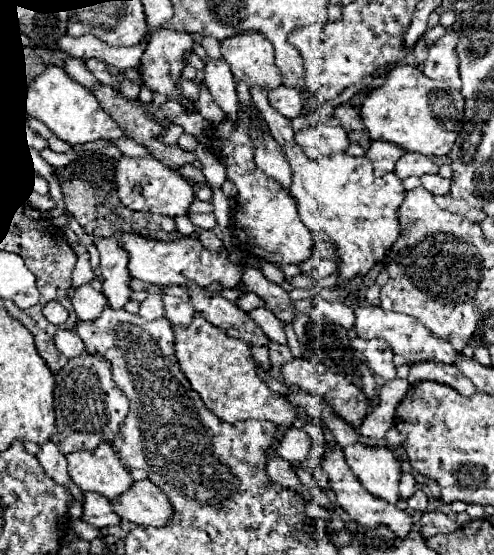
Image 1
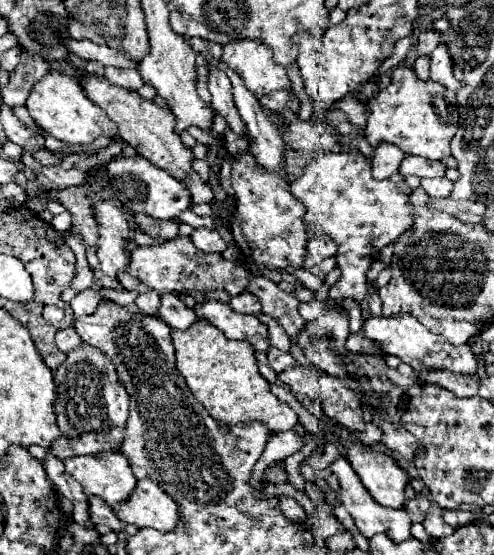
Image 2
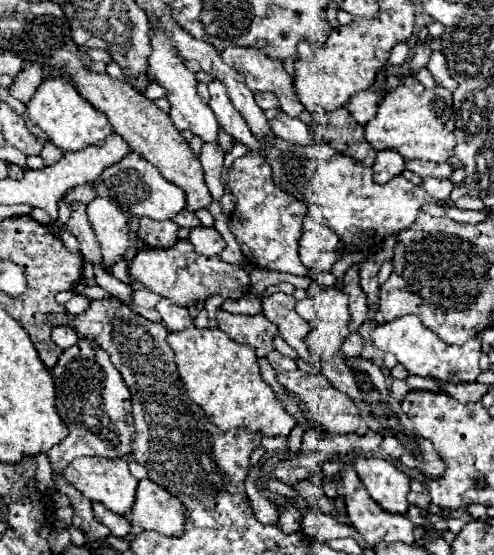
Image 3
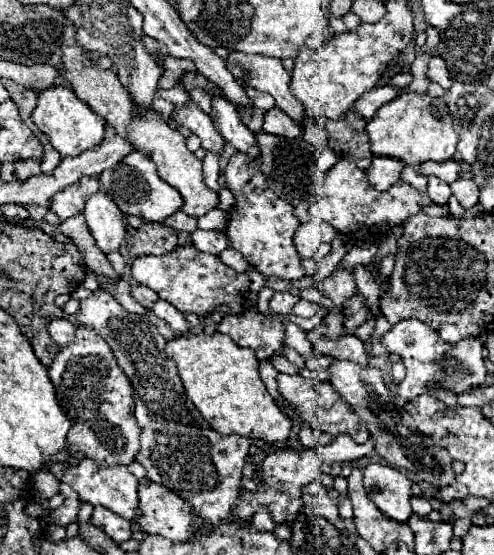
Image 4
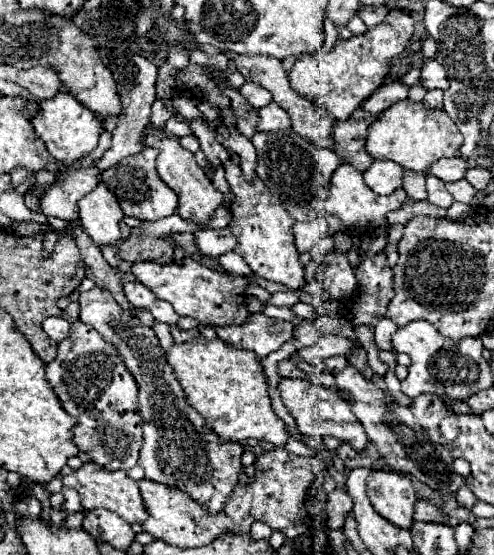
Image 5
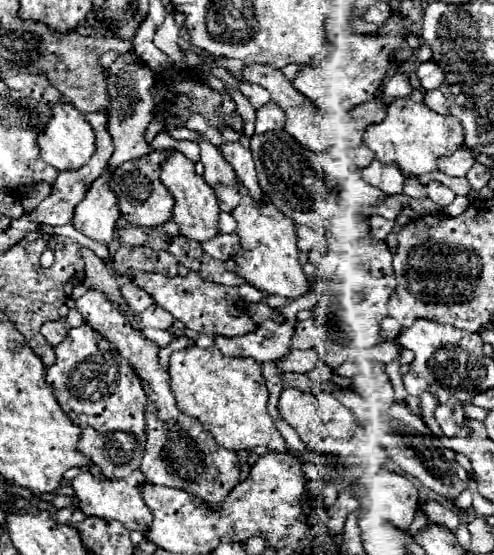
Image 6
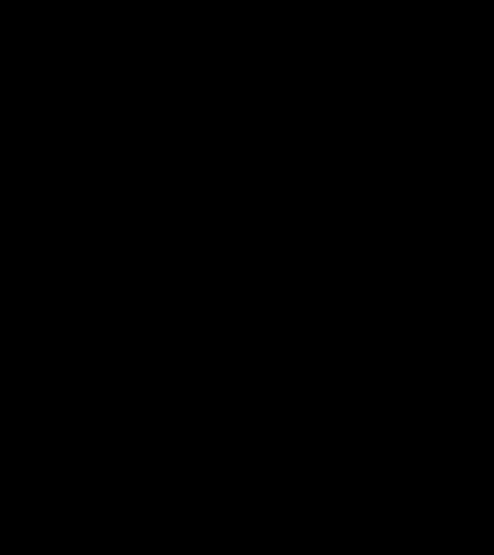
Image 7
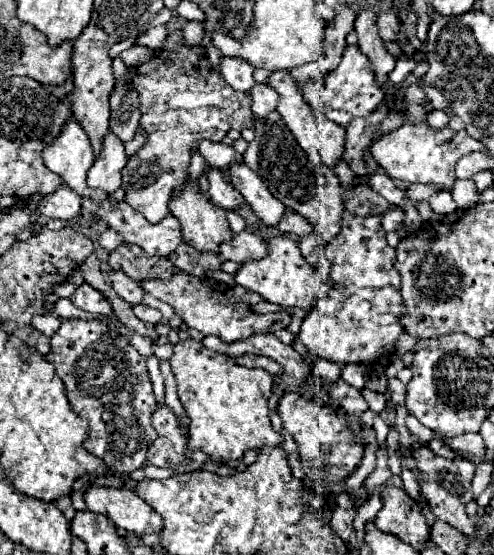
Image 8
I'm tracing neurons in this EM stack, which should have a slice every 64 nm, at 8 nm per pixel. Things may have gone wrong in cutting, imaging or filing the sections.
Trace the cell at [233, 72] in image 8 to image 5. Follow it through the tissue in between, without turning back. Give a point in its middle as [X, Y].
[258, 97]

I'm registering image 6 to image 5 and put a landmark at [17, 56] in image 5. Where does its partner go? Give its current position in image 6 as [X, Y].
[17, 61]

